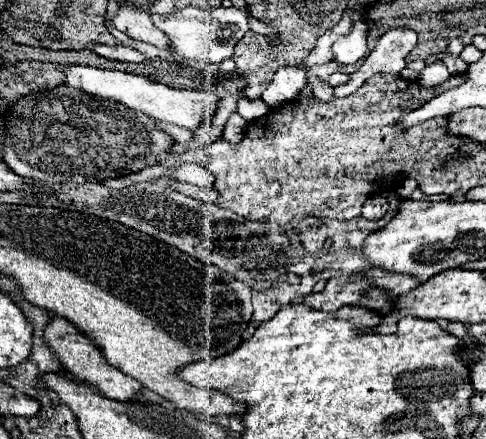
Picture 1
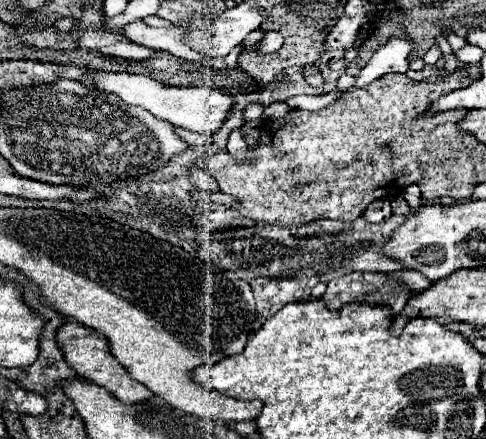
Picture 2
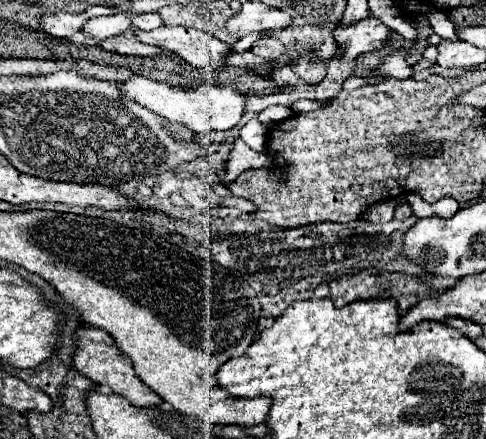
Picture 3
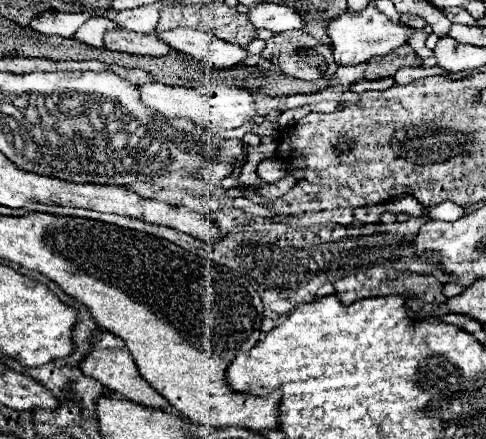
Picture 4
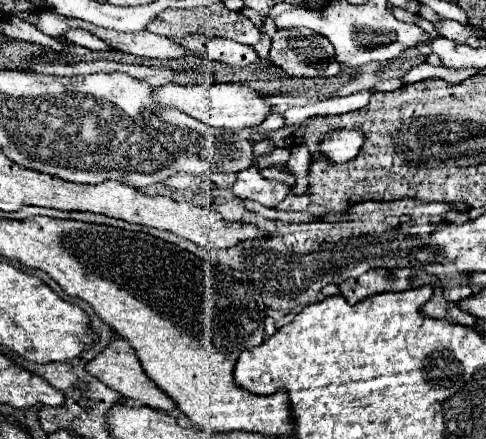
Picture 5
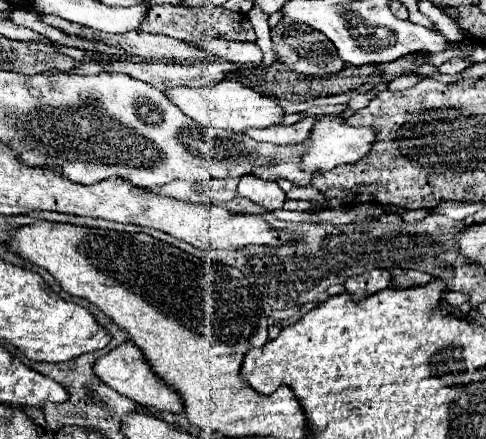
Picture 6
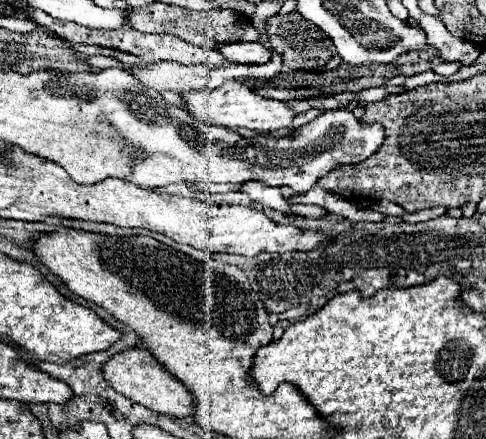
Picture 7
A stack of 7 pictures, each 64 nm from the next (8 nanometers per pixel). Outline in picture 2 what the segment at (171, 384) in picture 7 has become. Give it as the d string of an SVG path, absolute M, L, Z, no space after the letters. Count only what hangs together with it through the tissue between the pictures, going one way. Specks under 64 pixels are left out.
M64 322L58 332L56 332L56 342L60 344L62 352L64 352L64 360L66 364L80 376L80 378L86 378L102 388L106 388L112 396L116 396L118 400L122 400L124 404L136 404L136 402L142 402L142 400L148 400L152 398L152 392L130 378L130 374L126 372L124 366L120 366L110 350L108 350L108 344L106 344L106 338L102 334L98 334L96 330L90 330L90 328L84 328L80 326L78 322Z

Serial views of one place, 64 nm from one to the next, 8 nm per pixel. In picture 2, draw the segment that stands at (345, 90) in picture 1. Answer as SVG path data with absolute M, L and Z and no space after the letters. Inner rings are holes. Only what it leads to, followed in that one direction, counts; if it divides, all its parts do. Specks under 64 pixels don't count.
M392 36L386 44L382 44L370 62L356 76L356 86L370 84L372 80L390 74L390 72L406 72L408 70L408 54L412 50L412 40L408 36ZM340 90L332 91L323 96L299 95L287 101L291 109L302 109L309 111L320 110L340 98L344 94Z

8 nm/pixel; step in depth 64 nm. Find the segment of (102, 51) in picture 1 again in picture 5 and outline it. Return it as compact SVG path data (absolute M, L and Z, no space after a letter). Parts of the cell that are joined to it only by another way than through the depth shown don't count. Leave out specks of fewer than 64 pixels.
M96 28L96 34L114 50L128 52L134 56L142 58L158 58L158 60L170 60L184 56L186 50L180 48L172 38L152 34L148 30L136 32L136 34L124 34L116 30L106 30L106 28Z

